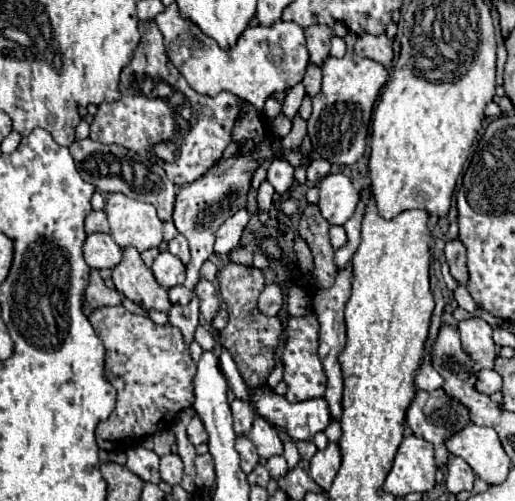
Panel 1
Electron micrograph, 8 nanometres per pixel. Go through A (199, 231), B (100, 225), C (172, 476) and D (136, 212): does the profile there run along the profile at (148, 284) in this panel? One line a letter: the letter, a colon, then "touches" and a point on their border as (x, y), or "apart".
A: apart
B: apart
C: apart
D: touches (133, 247)

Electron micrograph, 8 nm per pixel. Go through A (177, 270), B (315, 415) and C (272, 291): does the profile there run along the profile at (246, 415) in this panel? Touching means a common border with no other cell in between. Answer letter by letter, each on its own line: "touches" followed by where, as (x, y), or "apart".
A: apart
B: touches (249, 404)
C: apart

